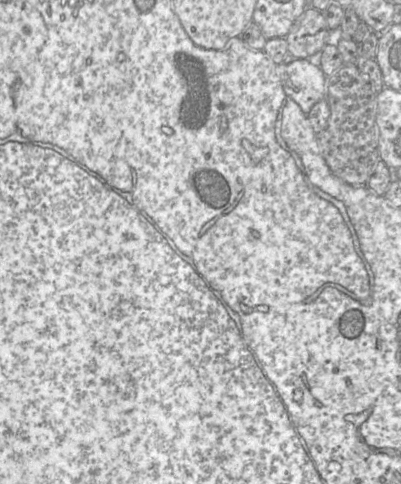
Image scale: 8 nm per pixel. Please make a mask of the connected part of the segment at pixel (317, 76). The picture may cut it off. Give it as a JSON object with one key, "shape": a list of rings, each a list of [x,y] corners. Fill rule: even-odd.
{"shape":[[[307,58],[282,62],[276,67],[284,92],[300,106],[304,114],[307,115],[313,105],[325,99],[328,77]]]}

